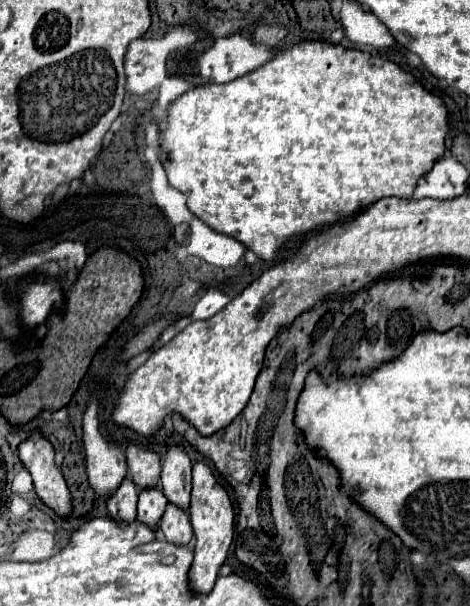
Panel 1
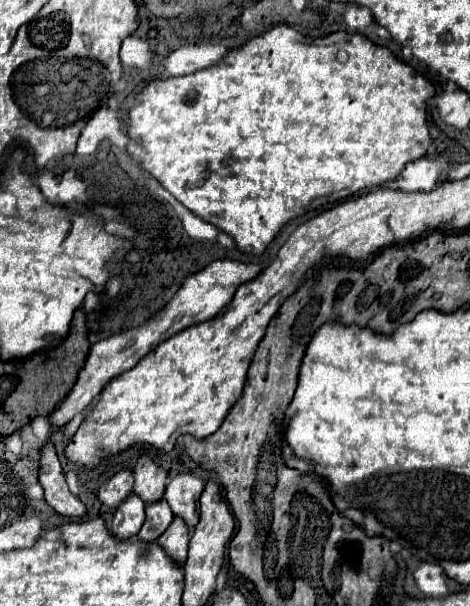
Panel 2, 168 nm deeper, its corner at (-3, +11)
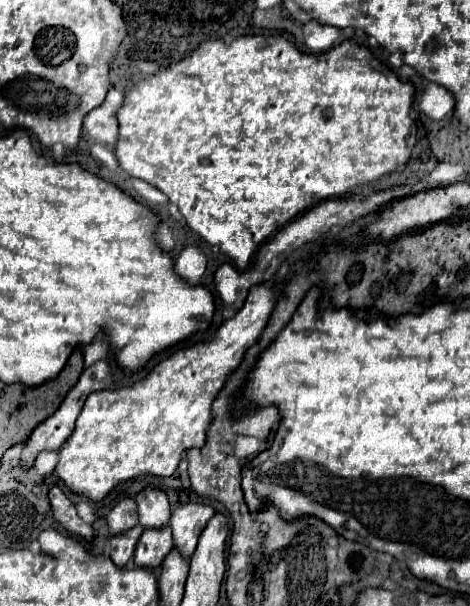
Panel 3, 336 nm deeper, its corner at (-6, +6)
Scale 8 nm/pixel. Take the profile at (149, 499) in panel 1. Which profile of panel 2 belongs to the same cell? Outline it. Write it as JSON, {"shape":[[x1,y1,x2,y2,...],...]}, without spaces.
{"shape":[[164,498,158,502,148,502,146,504,146,522,140,528,138,538,146,540,146,542,158,540,158,536,170,526,172,520,174,520,174,514]]}

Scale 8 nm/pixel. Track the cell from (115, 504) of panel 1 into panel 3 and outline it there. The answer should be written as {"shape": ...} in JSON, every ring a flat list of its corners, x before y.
{"shape":[[137,525,137,527,133,527,131,531,127,531,123,535,111,537,111,541,109,541,109,545,111,545,111,561,117,567,125,567,131,561,137,539,141,537,141,533,143,533,143,529,141,529,141,525]]}

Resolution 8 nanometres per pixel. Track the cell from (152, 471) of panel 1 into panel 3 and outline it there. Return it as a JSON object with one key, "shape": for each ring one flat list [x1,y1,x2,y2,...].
{"shape":[[143,489,137,495,137,507,139,507,139,523,143,529,153,527,167,527,171,517,171,507,163,491,159,489]]}

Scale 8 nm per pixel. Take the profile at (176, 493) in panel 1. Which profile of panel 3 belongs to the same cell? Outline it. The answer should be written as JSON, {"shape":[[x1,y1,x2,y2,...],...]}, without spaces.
{"shape":[[187,503,179,507,169,521,175,549,181,557,189,559,197,547,199,535,209,523,209,519,215,515,215,511,205,503]]}

